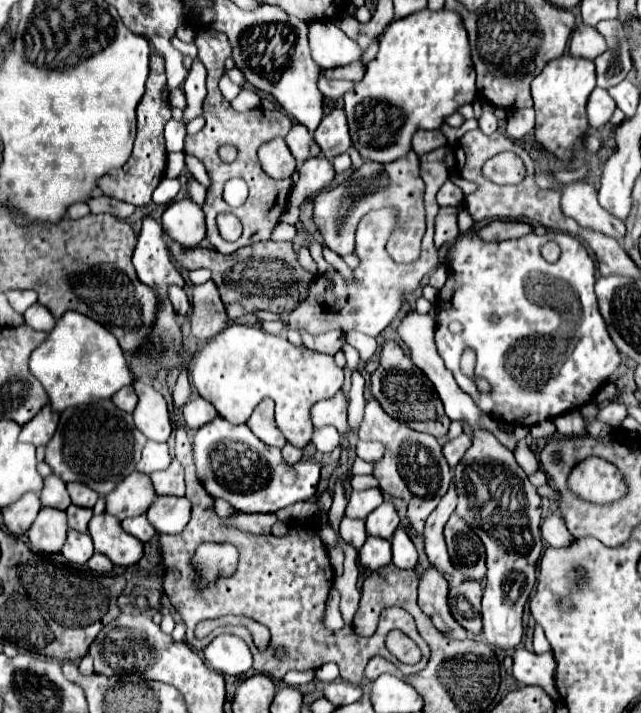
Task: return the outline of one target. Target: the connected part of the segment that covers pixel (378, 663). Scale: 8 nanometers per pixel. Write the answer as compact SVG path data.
M372 657L370 663L368 663L368 667L366 667L366 675L368 675L370 679L376 679L376 677L382 675L382 673L388 673L388 669L386 669L386 659L382 659L382 657Z

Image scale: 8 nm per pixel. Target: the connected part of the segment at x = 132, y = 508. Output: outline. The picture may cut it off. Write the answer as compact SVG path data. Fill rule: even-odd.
M132 471L116 485L112 493L106 495L106 513L114 515L118 521L132 515L142 515L148 511L152 499L156 499L156 493L152 491L150 477Z

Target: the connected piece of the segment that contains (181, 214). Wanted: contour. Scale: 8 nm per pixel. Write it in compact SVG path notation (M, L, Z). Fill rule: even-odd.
M180 199L166 207L162 215L162 227L168 237L184 247L198 245L206 235L204 211L192 199Z

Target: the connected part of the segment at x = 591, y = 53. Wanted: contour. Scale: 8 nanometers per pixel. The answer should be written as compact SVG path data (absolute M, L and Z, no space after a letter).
M590 25L576 27L570 39L570 53L576 57L586 57L586 59L596 59L608 49L604 37Z

